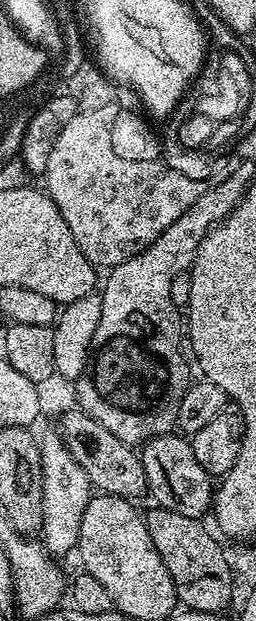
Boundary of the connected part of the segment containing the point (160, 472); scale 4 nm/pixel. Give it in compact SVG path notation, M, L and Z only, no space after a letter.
M176 432L164 433L145 442L139 449L143 471L149 484L147 493L163 509L179 511L188 517L204 518L210 512L215 496L215 481L195 459L190 438Z

